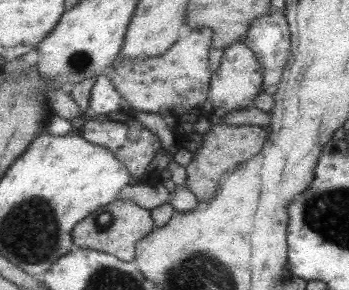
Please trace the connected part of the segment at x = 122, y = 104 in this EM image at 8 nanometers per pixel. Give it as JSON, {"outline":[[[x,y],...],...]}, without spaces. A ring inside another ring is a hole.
{"outline":[[[99,75],[96,77],[95,87],[92,89],[92,100],[90,103],[92,113],[99,115],[111,112],[125,111],[130,104],[118,93],[113,85],[111,77]]]}

